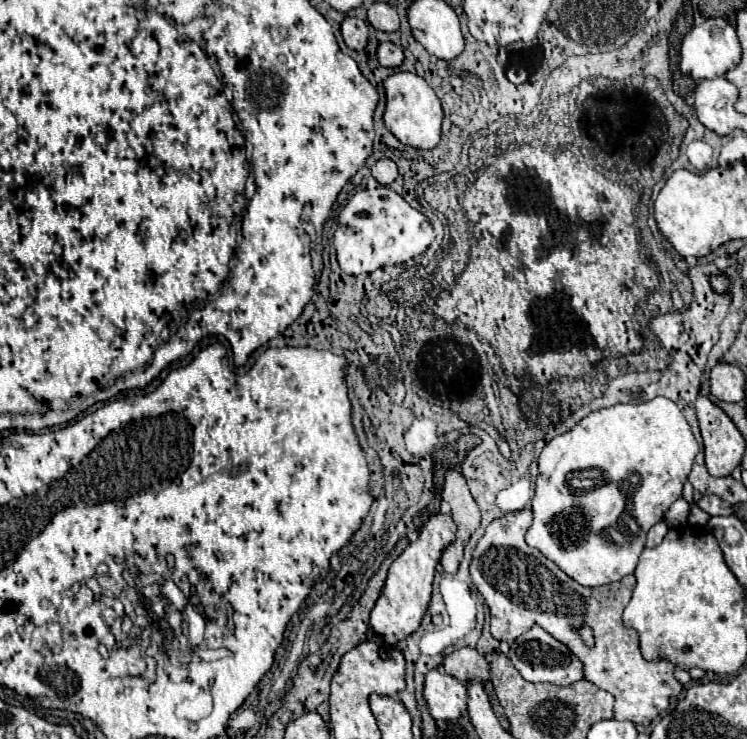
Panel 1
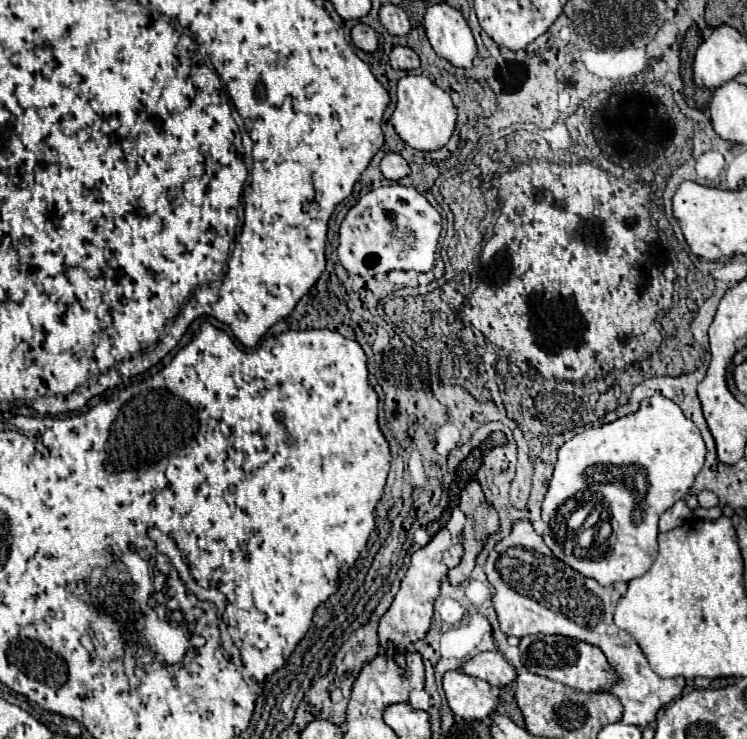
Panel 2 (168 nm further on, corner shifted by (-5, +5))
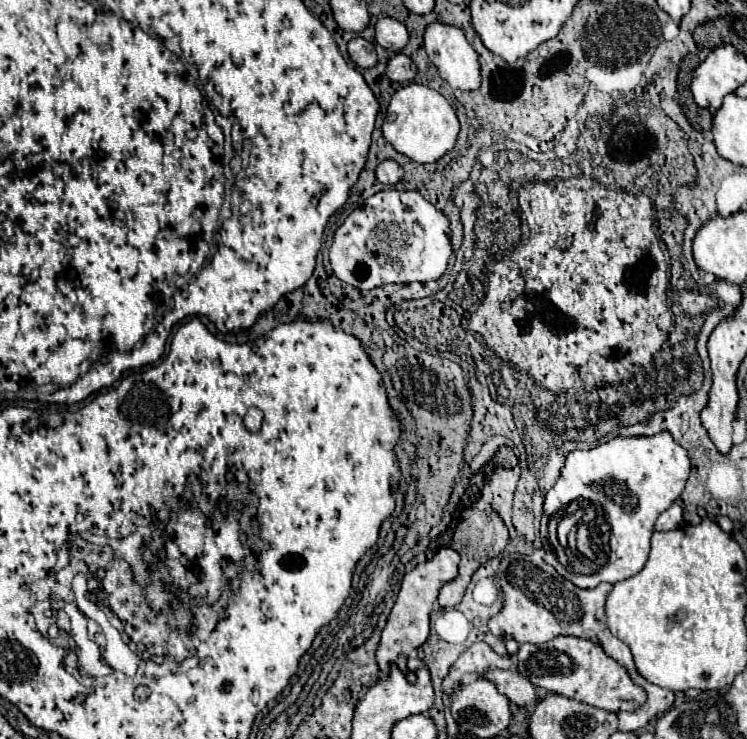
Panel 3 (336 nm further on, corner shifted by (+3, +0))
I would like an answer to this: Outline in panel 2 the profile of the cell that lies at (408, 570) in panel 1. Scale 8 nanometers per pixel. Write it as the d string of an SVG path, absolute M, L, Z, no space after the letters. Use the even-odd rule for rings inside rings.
M442 527L430 539L428 545L424 545L422 549L412 553L408 571L400 583L400 589L398 589L390 609L382 615L382 619L378 623L378 637L380 637L382 649L386 649L386 645L392 643L396 649L404 651L408 645L412 645L414 641L422 639L428 633L430 619L434 615L434 601L440 595L440 579L450 567L456 567L460 563L460 557L462 557L462 543L452 541L452 535L446 527Z

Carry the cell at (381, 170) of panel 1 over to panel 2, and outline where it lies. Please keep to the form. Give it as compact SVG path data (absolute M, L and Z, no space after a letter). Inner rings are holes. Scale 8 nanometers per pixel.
M386 153L386 157L380 163L380 169L382 169L384 177L390 179L390 181L398 181L398 179L402 179L402 177L406 177L410 173L408 163L398 153Z

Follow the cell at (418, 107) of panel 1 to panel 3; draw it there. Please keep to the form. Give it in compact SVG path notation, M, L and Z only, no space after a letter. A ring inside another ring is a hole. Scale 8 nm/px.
M422 84L402 86L388 106L386 120L382 124L384 138L404 156L418 164L438 162L446 152L454 148L454 142L460 132L460 124L452 104L436 90Z

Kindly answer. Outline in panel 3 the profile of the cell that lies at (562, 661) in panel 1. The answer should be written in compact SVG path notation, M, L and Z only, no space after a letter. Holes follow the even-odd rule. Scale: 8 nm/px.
M556 636L544 644L522 644L518 652L518 672L546 692L610 712L636 712L646 702L646 690L632 682L628 670L610 658L600 644L586 638Z

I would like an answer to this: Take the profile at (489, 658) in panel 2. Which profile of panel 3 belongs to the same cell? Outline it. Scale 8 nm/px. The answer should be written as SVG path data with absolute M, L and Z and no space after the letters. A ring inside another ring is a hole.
M490 670L484 674L484 678L492 680L498 690L502 694L506 694L510 698L510 702L518 704L518 706L526 706L526 708L534 708L540 700L536 686L530 684L530 680L526 680L524 676L520 676L518 672L510 672L510 670Z

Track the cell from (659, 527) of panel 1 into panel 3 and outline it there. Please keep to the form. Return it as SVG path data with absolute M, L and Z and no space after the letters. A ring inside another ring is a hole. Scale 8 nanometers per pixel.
M672 504L656 520L656 530L674 530L684 524L684 510L678 504Z

